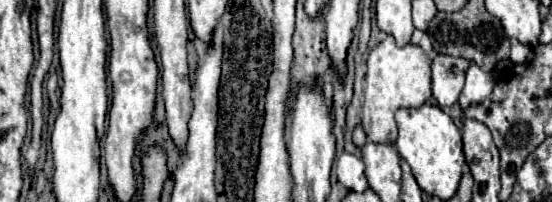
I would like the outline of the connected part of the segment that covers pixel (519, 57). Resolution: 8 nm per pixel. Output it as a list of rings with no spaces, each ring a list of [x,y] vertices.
[[[515,38],[511,40],[511,56],[509,56],[509,60],[511,60],[513,64],[521,64],[521,62],[525,62],[525,58],[527,58],[529,52],[531,52],[531,50],[529,50],[527,46],[523,46],[523,44],[517,42]]]

